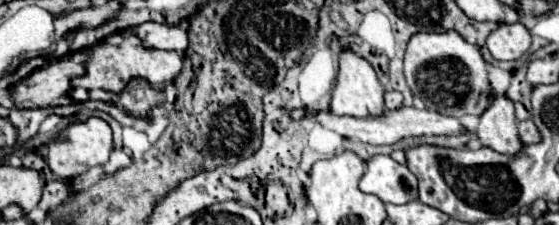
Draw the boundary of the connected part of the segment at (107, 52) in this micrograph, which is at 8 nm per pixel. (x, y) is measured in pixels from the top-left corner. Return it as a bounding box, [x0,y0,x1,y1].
[71,32,181,92]

